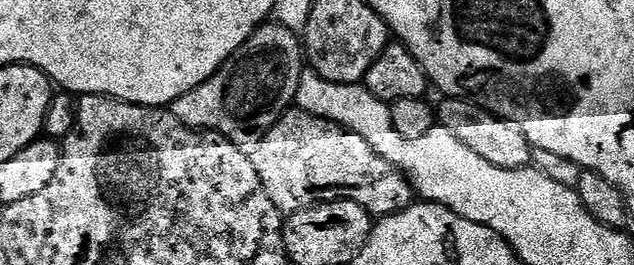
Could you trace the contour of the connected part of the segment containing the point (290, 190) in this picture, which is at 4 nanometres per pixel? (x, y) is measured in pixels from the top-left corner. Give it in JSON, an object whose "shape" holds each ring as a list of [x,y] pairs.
{"shape":[[[293,108],[281,115],[250,156],[254,171],[258,171],[258,179],[262,179],[262,187],[266,187],[266,195],[274,199],[274,207],[278,207],[284,215],[309,209],[312,205],[323,205],[325,201],[353,201],[367,209],[373,218],[379,219],[414,204],[414,190],[407,177],[386,163],[386,159],[382,159],[382,155],[378,155],[378,151],[362,139],[362,135],[354,135],[333,121],[304,113],[301,109]]]}

